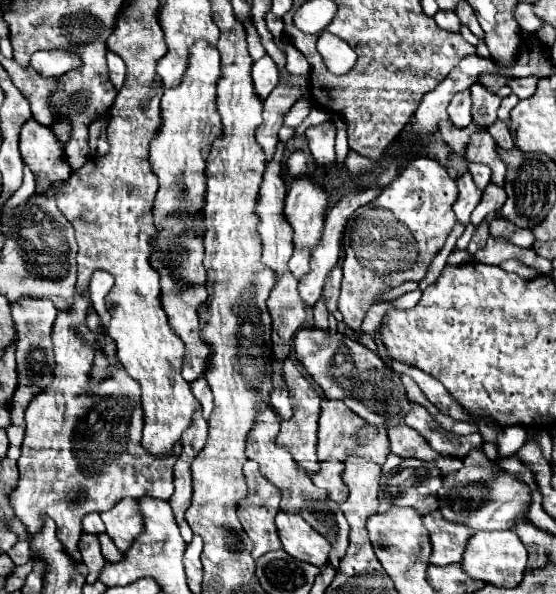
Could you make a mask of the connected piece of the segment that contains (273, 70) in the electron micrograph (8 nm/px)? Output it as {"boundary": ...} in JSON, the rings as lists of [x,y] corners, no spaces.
{"boundary":[[[265,55],[263,59],[253,63],[253,83],[255,83],[255,91],[261,99],[265,99],[269,95],[269,91],[277,85],[277,65],[273,63],[273,59],[269,55]]]}

